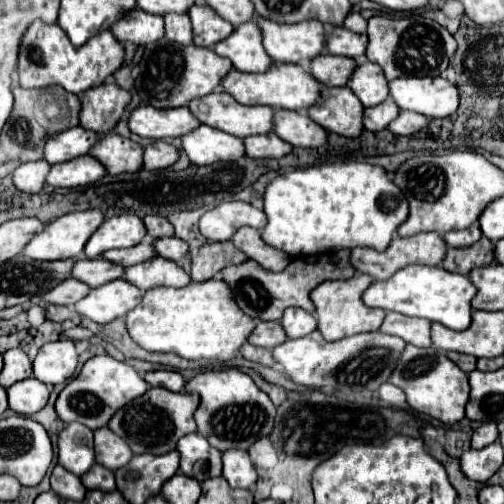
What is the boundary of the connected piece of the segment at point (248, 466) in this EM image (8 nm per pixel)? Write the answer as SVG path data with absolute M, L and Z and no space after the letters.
M242 450L224 452L222 462L224 462L224 478L232 488L254 488L256 470L250 462L248 452Z

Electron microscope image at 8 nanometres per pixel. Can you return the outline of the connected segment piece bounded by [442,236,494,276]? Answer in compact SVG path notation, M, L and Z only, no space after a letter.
M482 236L476 244L468 248L448 248L442 268L446 268L448 272L458 272L468 276L472 268L488 266L492 262L494 262L494 244Z

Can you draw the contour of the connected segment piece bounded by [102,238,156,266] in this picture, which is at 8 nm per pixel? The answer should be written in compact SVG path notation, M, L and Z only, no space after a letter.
M142 240L138 246L132 246L132 248L122 248L122 250L108 250L102 254L106 260L114 262L114 264L120 264L120 266L134 266L134 264L140 264L140 262L146 262L150 258L156 256L154 252L154 244L152 240Z

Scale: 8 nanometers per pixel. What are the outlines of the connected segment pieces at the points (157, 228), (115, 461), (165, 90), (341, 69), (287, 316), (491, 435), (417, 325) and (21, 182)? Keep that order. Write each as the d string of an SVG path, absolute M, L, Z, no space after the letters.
M146 216L144 218L144 224L146 224L146 230L148 230L148 236L152 240L158 240L158 238L166 238L166 236L174 236L174 226L164 218L164 216Z
M106 426L94 432L94 450L96 450L96 462L110 470L126 466L134 456L130 452L130 446L126 446L124 440L118 440L118 436L114 436L114 432L110 432L110 428Z
M162 38L158 44L146 46L140 62L140 74L136 78L136 88L144 104L152 104L154 108L176 108L214 92L230 70L230 60L218 56L210 48L200 48L194 44L182 46Z
M320 54L310 62L310 72L314 78L318 78L318 82L326 86L346 86L346 80L350 78L350 72L354 72L356 66L356 60Z
M288 308L284 312L282 326L284 326L288 338L302 338L302 336L314 332L316 326L318 326L318 322L316 322L314 314L304 312L302 308Z
M486 422L486 424L482 424L474 432L474 436L472 436L472 448L480 450L480 448L484 448L484 446L496 442L496 440L498 440L498 428L496 428L496 424L494 422Z
M388 312L384 324L380 326L380 332L398 336L408 344L428 348L428 346L432 346L430 326L432 326L432 322L424 320L424 318L410 318L410 316L402 316L396 312Z
M46 160L26 162L14 170L14 184L20 192L38 194L46 184L48 172L50 172L50 164Z

